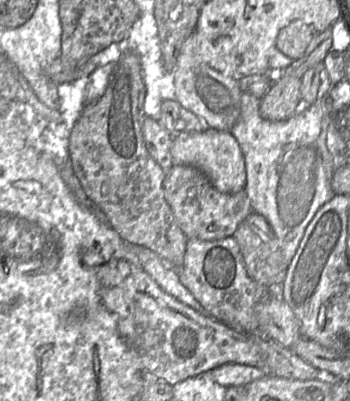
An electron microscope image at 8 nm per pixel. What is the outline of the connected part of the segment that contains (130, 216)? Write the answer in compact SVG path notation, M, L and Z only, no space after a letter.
M126 51L116 62L104 94L84 107L74 124L69 137L69 157L91 205L103 212L114 230L125 241L149 248L169 266L178 269L184 260L187 238L165 199L163 181L166 174L149 154L143 139L142 126L147 117L143 109L145 93L140 59L136 53Z

